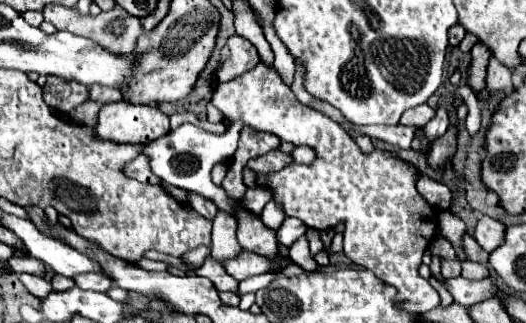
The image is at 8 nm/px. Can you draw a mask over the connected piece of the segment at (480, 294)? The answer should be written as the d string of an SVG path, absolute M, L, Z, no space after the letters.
M455 277L455 279L443 279L441 283L453 295L453 301L463 305L463 307L475 305L481 299L497 295L497 287L495 287L493 279L469 281L469 279L463 279L463 277Z

